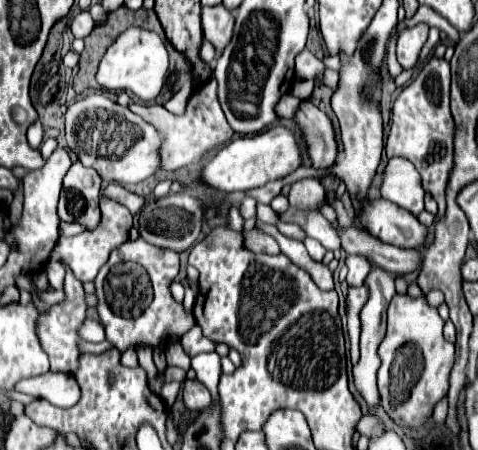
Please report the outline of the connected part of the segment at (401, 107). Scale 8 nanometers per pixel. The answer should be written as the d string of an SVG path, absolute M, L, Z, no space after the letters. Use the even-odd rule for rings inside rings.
M435 55L429 57L413 83L407 85L395 99L391 111L391 133L385 147L389 157L405 157L415 165L423 179L423 189L437 201L439 213L445 213L445 183L449 169L453 169L453 117L449 113L449 85L449 61Z

